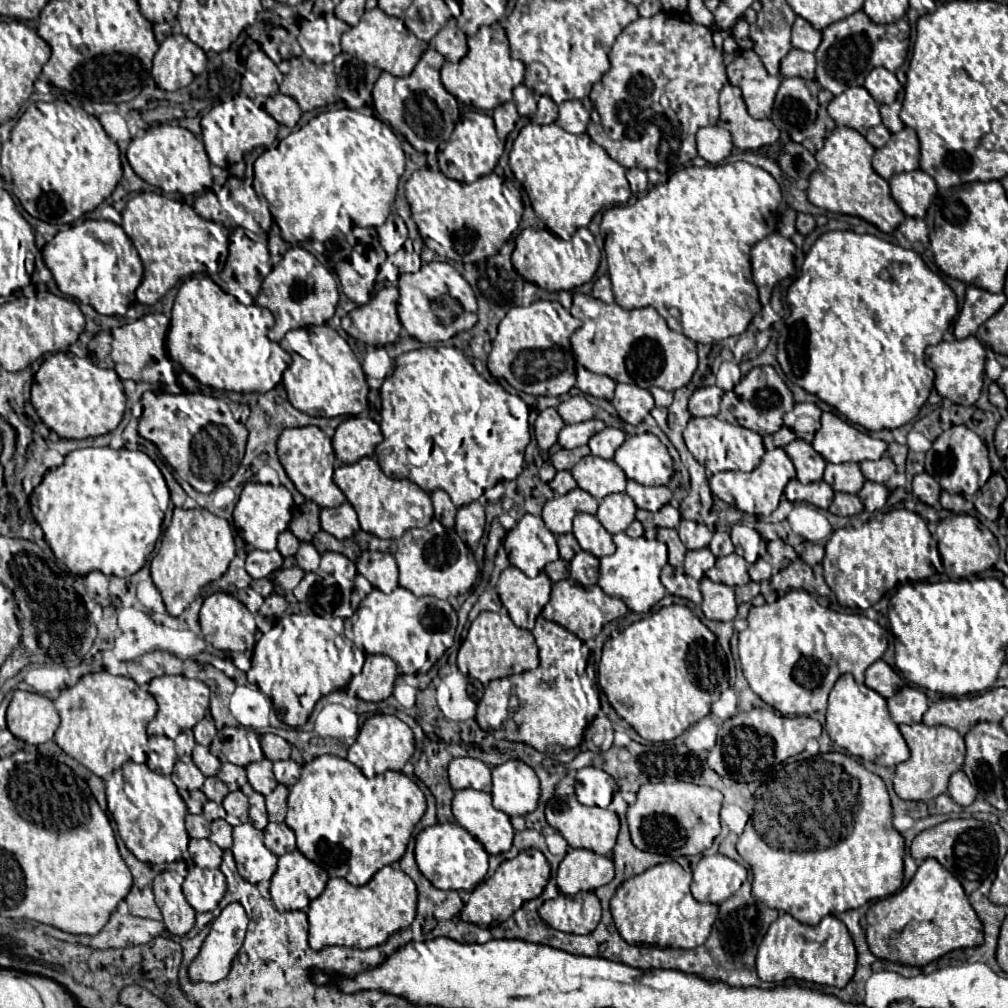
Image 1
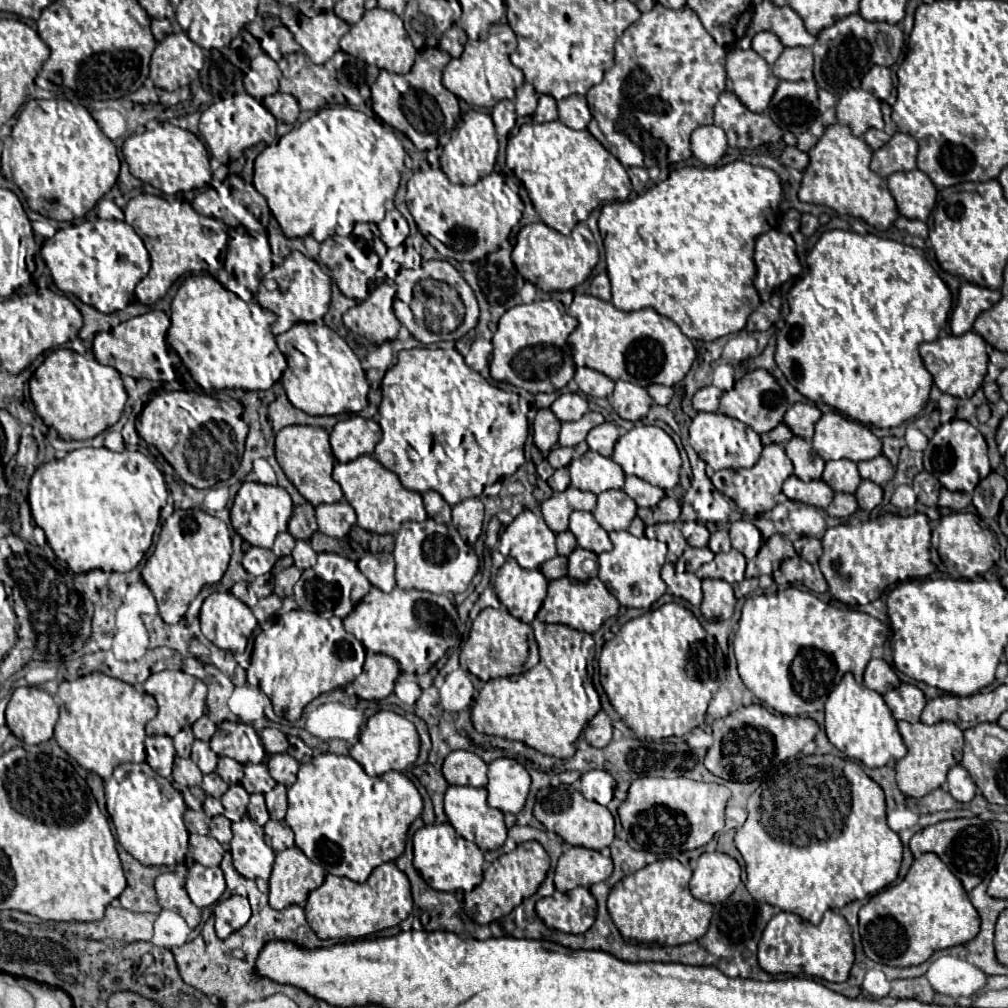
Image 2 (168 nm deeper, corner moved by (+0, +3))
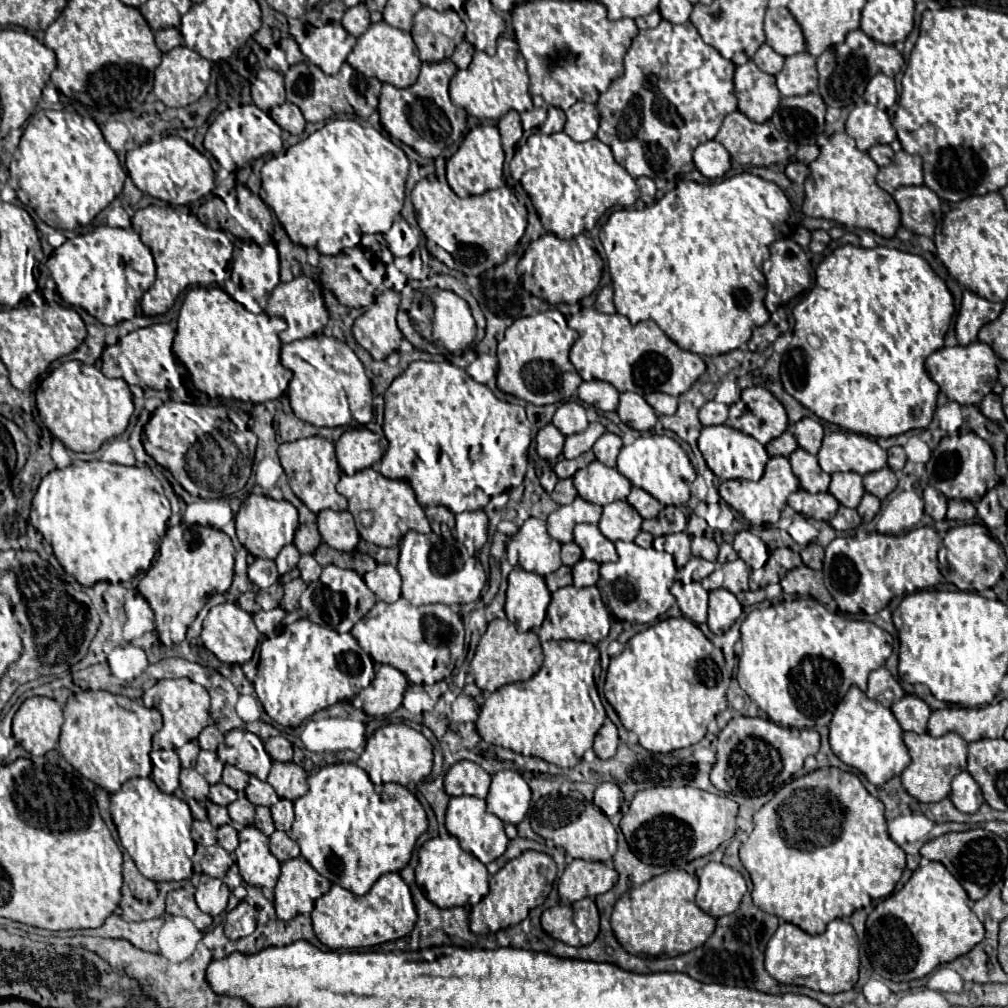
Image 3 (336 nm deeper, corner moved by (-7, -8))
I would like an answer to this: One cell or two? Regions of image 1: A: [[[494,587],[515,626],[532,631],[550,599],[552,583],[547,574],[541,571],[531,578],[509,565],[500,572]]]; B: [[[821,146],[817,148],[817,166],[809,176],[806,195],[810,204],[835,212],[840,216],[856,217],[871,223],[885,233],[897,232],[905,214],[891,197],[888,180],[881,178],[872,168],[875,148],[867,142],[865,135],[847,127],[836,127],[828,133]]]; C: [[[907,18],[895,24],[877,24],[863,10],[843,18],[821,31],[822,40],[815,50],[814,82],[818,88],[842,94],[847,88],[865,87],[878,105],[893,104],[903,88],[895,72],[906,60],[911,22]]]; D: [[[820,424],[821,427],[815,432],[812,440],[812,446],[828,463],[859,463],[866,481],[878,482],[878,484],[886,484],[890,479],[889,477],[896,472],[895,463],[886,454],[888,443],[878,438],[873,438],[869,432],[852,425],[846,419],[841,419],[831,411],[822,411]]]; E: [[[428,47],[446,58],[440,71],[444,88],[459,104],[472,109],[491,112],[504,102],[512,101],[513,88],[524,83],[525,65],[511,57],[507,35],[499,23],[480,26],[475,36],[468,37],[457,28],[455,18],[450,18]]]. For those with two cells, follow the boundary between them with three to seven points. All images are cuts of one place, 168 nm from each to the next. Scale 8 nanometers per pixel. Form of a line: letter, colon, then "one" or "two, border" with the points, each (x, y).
A: one
B: one
C: two, border (894, 73), (882, 66), (874, 67), (864, 78), (864, 86)
D: two, border (885, 452), (877, 459), (864, 459), (859, 463)
E: two, border (468, 37), (467, 51), (456, 62), (446, 61)

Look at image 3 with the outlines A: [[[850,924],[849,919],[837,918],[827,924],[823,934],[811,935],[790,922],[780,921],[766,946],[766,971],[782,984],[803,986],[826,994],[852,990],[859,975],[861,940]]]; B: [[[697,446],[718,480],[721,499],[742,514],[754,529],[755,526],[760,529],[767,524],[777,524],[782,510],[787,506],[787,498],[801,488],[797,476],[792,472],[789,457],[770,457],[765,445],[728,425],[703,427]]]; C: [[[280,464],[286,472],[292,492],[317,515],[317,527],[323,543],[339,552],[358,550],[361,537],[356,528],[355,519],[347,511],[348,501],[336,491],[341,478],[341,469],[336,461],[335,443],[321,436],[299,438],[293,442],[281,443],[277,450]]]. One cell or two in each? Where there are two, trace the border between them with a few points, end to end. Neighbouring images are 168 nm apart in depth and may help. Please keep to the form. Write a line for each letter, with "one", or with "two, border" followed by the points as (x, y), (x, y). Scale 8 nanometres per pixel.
A: one
B: two, border (770, 457), (764, 466), (762, 475), (757, 480), (736, 478), (718, 482)
C: two, border (346, 511), (327, 508), (322, 509), (316, 514)

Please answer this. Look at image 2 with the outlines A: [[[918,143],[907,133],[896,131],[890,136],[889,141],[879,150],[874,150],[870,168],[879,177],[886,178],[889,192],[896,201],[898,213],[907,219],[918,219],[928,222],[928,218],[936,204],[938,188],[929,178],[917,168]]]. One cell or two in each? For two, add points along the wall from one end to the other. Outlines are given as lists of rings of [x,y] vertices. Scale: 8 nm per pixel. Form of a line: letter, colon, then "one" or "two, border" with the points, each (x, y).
A: two, border (916, 168), (893, 172), (886, 178)

